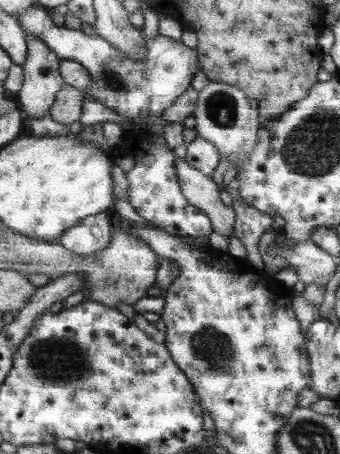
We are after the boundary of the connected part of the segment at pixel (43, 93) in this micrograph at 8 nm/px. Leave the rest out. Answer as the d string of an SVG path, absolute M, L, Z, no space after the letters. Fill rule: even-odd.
M27 33L29 54L25 69L23 88L17 93L20 108L28 117L50 117L52 106L56 103L58 94L66 81L60 71L63 59L53 49L50 49L39 37Z

